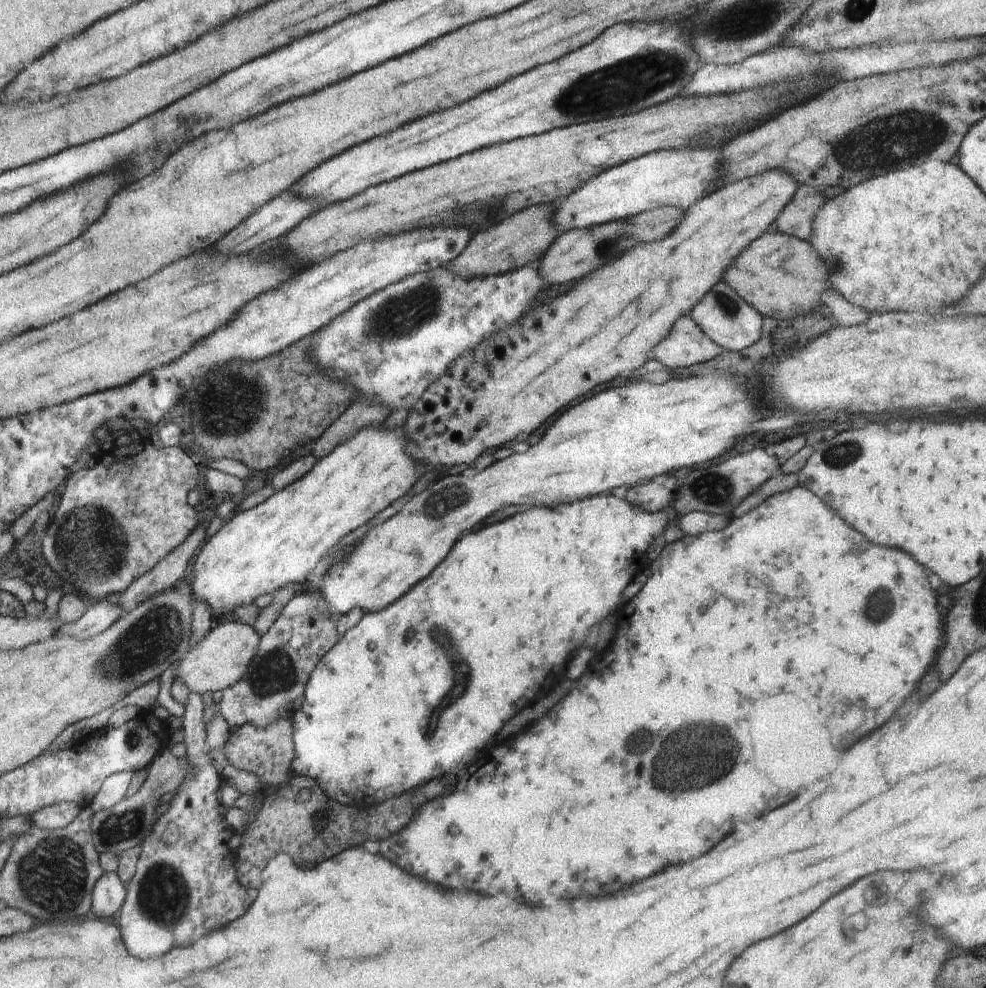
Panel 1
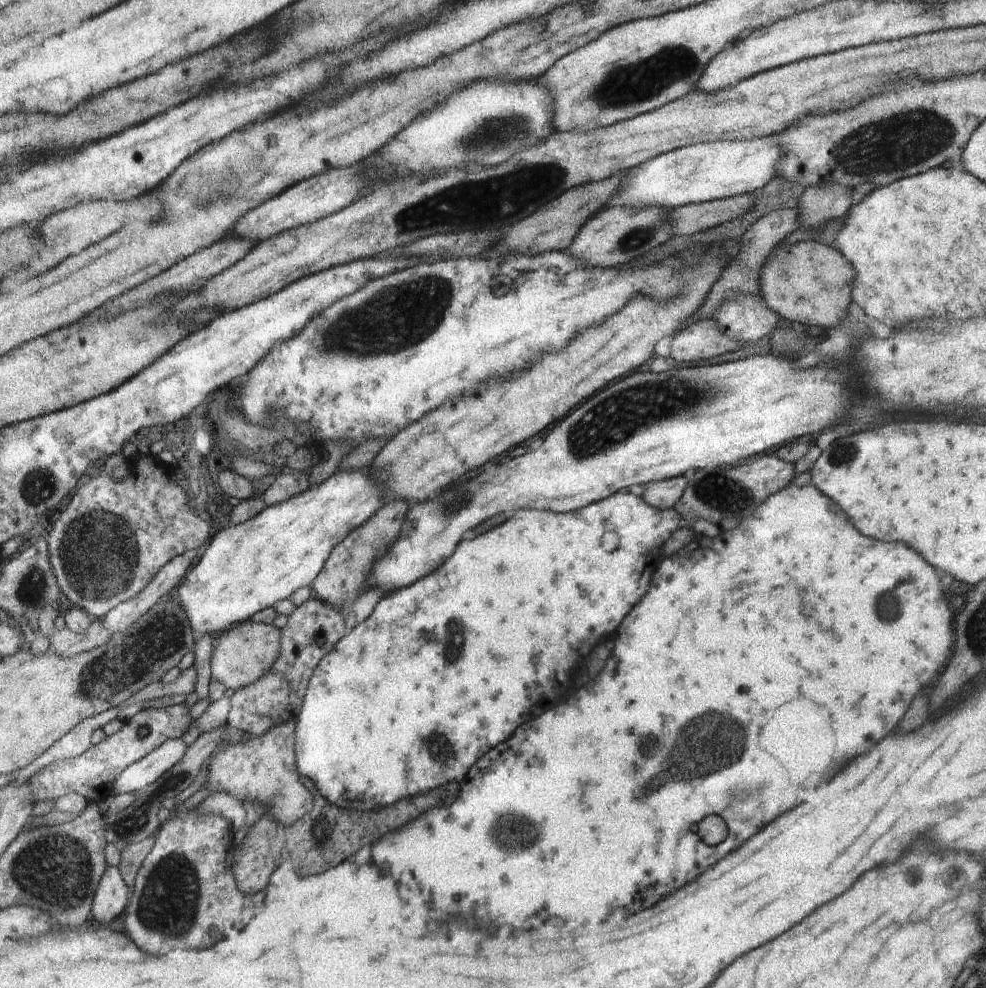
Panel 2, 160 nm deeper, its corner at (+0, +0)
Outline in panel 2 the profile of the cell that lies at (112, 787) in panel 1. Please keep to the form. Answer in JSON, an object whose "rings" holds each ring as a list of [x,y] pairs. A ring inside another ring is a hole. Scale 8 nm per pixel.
{"rings":[[[182,737],[171,738],[164,745],[158,746],[148,756],[141,758],[140,761],[130,765],[122,772],[121,776],[114,781],[112,796],[144,790],[177,762],[180,762],[184,758],[187,748]]]}

